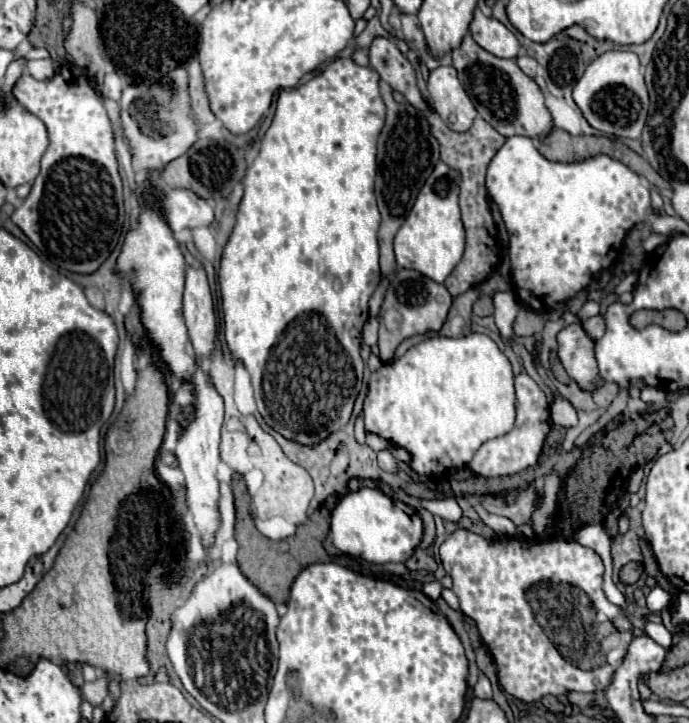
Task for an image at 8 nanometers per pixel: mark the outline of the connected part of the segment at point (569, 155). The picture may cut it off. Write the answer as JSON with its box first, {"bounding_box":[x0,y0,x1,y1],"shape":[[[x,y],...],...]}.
{"bounding_box":[539,127,669,189],"shape":[[[553,127],[551,133],[549,133],[547,137],[541,139],[541,143],[543,143],[543,145],[539,145],[539,153],[541,153],[543,157],[547,157],[549,161],[571,163],[571,161],[581,161],[581,159],[599,155],[599,153],[605,153],[605,155],[609,155],[609,157],[613,157],[613,159],[625,163],[625,165],[627,165],[629,169],[633,169],[635,173],[645,175],[645,179],[647,179],[649,183],[653,183],[655,187],[659,187],[659,189],[667,189],[667,187],[669,187],[669,183],[667,183],[663,177],[659,177],[659,173],[655,173],[655,169],[651,169],[651,165],[649,165],[649,161],[647,161],[645,157],[637,155],[635,151],[631,151],[625,143],[621,143],[621,141],[617,141],[617,139],[609,139],[609,137],[593,137],[593,135],[579,135],[579,137],[573,137],[573,135],[569,135],[567,131]]]}

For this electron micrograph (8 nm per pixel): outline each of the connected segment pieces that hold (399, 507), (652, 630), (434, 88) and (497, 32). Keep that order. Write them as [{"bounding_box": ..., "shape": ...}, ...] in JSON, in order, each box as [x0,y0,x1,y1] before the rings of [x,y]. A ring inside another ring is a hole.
[{"bounding_box":[331,487,423,563],"shape":[[[363,487],[347,493],[333,509],[331,537],[341,553],[361,557],[369,563],[405,563],[423,539],[423,521],[409,505],[391,501],[380,489]]]},{"bounding_box":[643,623,673,649],"shape":[[[645,623],[645,627],[643,627],[643,633],[647,633],[647,637],[651,637],[655,643],[659,643],[661,647],[665,647],[665,649],[669,649],[669,645],[671,645],[671,639],[673,639],[673,633],[671,631],[667,631],[661,623]]]},{"bounding_box":[427,67,477,133],"shape":[[[437,67],[435,71],[431,71],[427,89],[435,103],[435,111],[449,129],[463,133],[471,127],[477,113],[457,79],[455,67]]]},{"bounding_box":[471,9,521,59],"shape":[[[479,9],[475,11],[475,17],[471,21],[471,35],[477,45],[493,53],[495,57],[501,57],[501,59],[519,57],[521,45],[517,37],[501,21],[493,17],[485,17]]]}]

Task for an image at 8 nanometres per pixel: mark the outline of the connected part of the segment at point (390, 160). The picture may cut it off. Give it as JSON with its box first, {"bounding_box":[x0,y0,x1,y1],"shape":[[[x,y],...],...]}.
{"bounding_box":[375,81,439,275],"shape":[[[381,81],[381,95],[387,107],[385,127],[377,139],[377,181],[375,181],[375,197],[377,207],[381,211],[381,227],[379,227],[379,249],[381,249],[381,273],[391,275],[395,271],[395,255],[393,255],[393,237],[403,225],[411,205],[425,179],[431,175],[435,165],[439,163],[439,143],[429,131],[429,123],[423,111],[415,109],[411,103],[397,103],[391,95],[391,87]]]}

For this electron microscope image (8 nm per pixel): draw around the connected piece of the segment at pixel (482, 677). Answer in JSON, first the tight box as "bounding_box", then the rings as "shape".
{"bounding_box":[473,673,493,699],"shape":[[[479,673],[479,681],[477,681],[477,685],[473,687],[473,693],[475,693],[475,697],[479,697],[479,699],[489,699],[489,697],[493,695],[491,683],[489,683],[489,679],[487,679],[485,673]]]}

